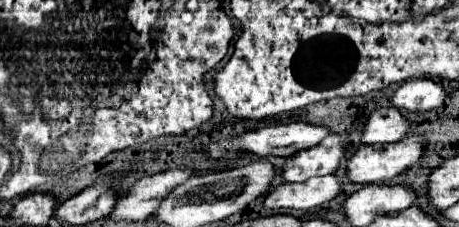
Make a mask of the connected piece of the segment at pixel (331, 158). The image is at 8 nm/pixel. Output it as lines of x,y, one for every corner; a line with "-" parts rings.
339,134
327,136
323,144
309,148
307,152
297,152
295,156
287,158
283,166
285,182
305,182
313,176
327,176
339,168
347,152
347,144
341,142

